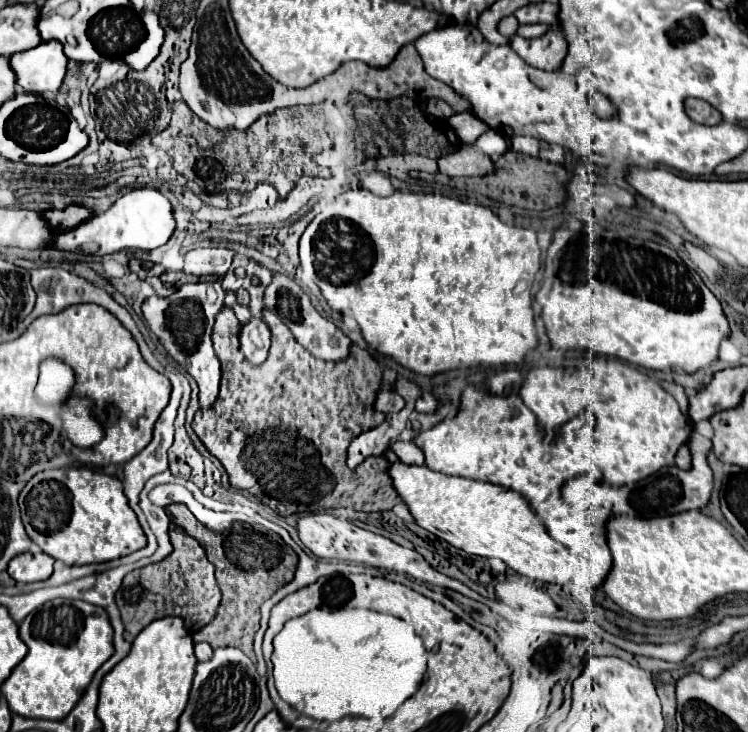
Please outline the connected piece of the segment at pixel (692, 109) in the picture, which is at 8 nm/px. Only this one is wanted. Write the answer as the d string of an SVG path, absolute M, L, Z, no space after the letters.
M685 100L685 110L689 114L691 120L699 122L699 124L705 124L705 126L715 126L715 124L721 124L721 112L717 108L713 108L711 104L703 102L703 100Z

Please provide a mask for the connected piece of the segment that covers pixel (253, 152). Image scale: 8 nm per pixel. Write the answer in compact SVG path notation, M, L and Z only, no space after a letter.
M175 102L169 128L155 136L153 144L171 154L175 170L181 176L197 182L209 194L223 190L237 190L245 194L259 182L267 182L275 186L281 196L287 196L301 178L301 154L303 176L313 176L313 170L321 168L321 164L315 162L317 154L321 154L325 148L333 148L331 136L333 128L327 122L323 106L293 106L277 110L271 116L259 118L245 132L221 132L199 120L185 102Z

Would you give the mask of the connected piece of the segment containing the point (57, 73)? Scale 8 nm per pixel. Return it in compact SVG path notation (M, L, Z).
M57 40L41 42L37 48L11 56L17 84L31 94L57 92L67 72L67 56Z

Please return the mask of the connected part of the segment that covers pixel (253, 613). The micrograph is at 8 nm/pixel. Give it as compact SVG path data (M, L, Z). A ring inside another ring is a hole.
M169 504L167 514L205 548L209 562L215 564L215 578L223 594L215 618L193 634L193 642L205 640L213 650L223 646L237 646L255 662L253 636L259 628L259 608L277 588L295 576L299 560L297 554L277 534L259 524L235 524L231 530L219 534L205 528L185 504Z

